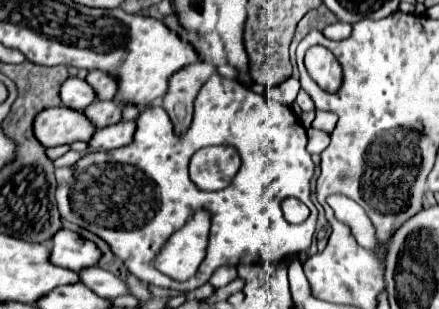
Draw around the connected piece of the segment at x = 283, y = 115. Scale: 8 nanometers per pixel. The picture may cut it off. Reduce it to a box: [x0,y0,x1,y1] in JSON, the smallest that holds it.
[56,72,318,292]

